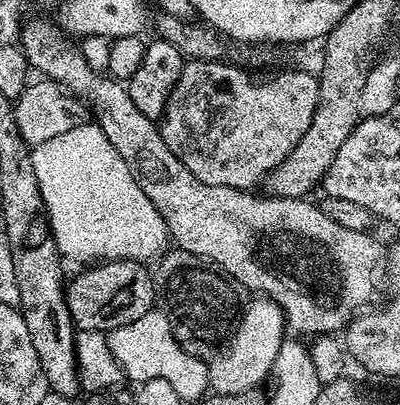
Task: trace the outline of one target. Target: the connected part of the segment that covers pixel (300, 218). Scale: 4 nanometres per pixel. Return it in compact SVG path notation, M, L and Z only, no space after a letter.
M31 20L22 25L17 33L18 43L21 45L28 65L32 69L39 71L40 77L48 80L56 80L64 90L71 95L82 100L87 105L90 115L93 117L94 123L99 125L99 129L105 134L105 138L109 138L109 142L113 142L113 150L117 150L117 154L121 154L121 158L125 158L125 166L129 166L129 170L133 174L133 178L141 186L141 190L145 190L145 198L149 198L149 202L153 202L153 206L157 206L157 214L161 214L161 218L167 227L167 234L170 243L175 248L185 250L189 254L197 254L202 260L207 260L211 264L215 264L221 270L225 270L233 278L237 278L237 282L243 284L244 289L248 293L258 294L260 297L267 297L281 308L286 320L286 327L292 333L298 334L300 337L316 338L318 336L329 336L340 333L346 329L360 311L361 305L359 302L359 293L367 285L367 278L373 276L381 264L381 252L379 256L379 244L367 232L358 232L357 230L348 230L346 226L340 226L339 223L333 222L333 218L329 218L329 214L325 214L322 207L318 203L310 204L310 199L307 198L285 198L284 196L273 196L264 194L264 196L254 196L256 193L251 190L242 188L230 188L229 186L209 186L209 182L201 182L194 176L185 166L185 162L181 162L181 158L177 158L177 154L173 154L173 150L169 150L169 146L165 146L165 138L161 138L159 133L158 123L149 118L145 118L145 114L141 114L141 110L137 110L137 105L134 104L133 98L129 98L126 87L119 80L112 78L110 75L94 72L89 66L89 62L83 57L83 49L70 35L63 30L58 23L54 24L49 20Z

